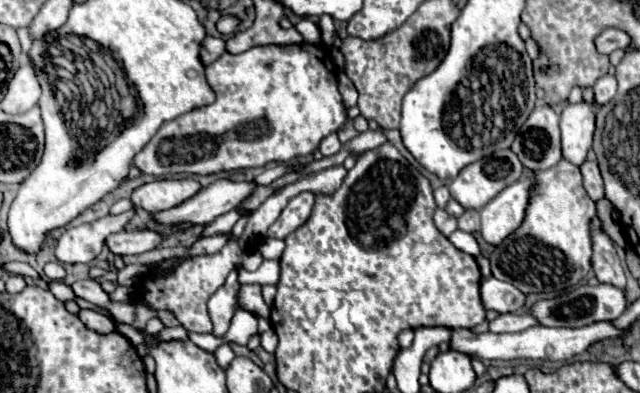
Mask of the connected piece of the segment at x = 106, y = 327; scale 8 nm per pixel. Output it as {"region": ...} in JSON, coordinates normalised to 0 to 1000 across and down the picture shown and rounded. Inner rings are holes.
{"region":[[[125,789],[122,809],[131,819],[134,835],[141,835],[141,840],[147,840],[153,850],[178,845],[178,819],[172,809],[166,809],[166,804],[147,794],[147,789]]]}

